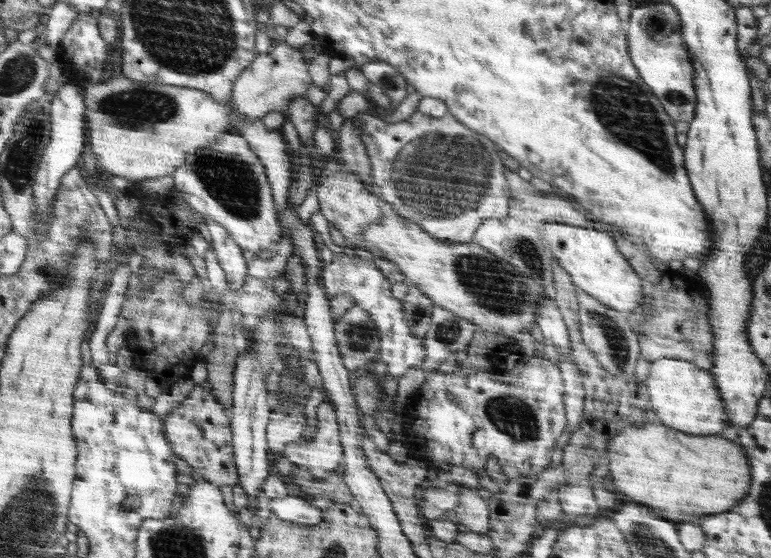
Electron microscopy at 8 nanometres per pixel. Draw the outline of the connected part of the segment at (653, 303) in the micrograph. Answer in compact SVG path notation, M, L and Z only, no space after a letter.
M667 262L656 264L659 268L660 274L663 279L648 288L648 285L643 283L641 293L641 306L631 312L628 316L628 321L631 322L632 329L635 330L640 340L640 355L638 363L634 367L633 375L636 378L645 379L651 369L651 362L656 359L680 359L687 360L692 364L698 365L702 369L711 369L713 360L711 359L714 354L714 332L711 331L712 317L708 317L707 312L711 311L711 296L709 295L708 288L704 286L702 279L688 279L686 272L681 262Z

